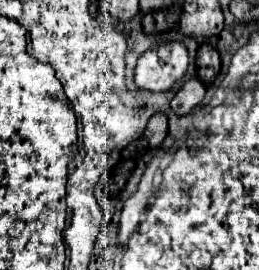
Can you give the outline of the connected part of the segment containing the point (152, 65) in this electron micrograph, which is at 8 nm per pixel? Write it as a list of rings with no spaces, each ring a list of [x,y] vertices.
[[[172,42],[166,52],[158,52],[158,46],[144,52],[136,66],[136,86],[148,92],[168,92],[186,74],[188,52],[182,42]]]

